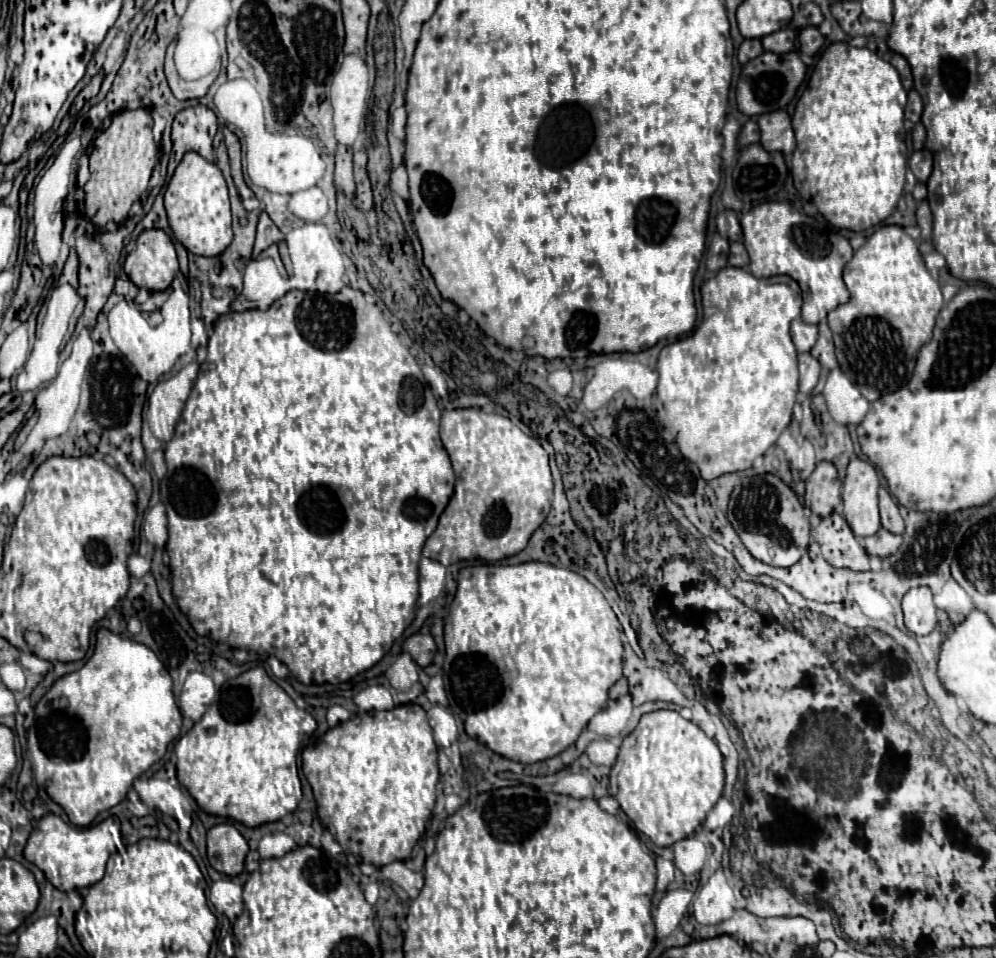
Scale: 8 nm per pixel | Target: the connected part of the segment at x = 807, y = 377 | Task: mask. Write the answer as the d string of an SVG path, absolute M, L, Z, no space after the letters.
M800 353L798 355L798 365L800 365L800 393L812 393L818 377L820 377L820 363L810 355L810 353Z

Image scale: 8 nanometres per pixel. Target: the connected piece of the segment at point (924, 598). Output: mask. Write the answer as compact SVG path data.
M914 587L902 597L904 625L914 635L928 635L936 627L936 607L928 587Z

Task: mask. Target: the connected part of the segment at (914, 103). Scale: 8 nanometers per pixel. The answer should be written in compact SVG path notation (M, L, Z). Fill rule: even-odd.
M912 89L910 93L908 93L908 105L906 105L906 119L908 121L912 121L912 123L918 123L920 121L920 115L922 115L922 99L920 99L920 95Z

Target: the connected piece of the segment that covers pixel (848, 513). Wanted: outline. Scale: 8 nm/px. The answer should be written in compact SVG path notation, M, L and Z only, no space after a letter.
M852 457L844 477L844 517L852 531L860 537L874 535L880 529L878 515L878 487L876 469L858 457Z

